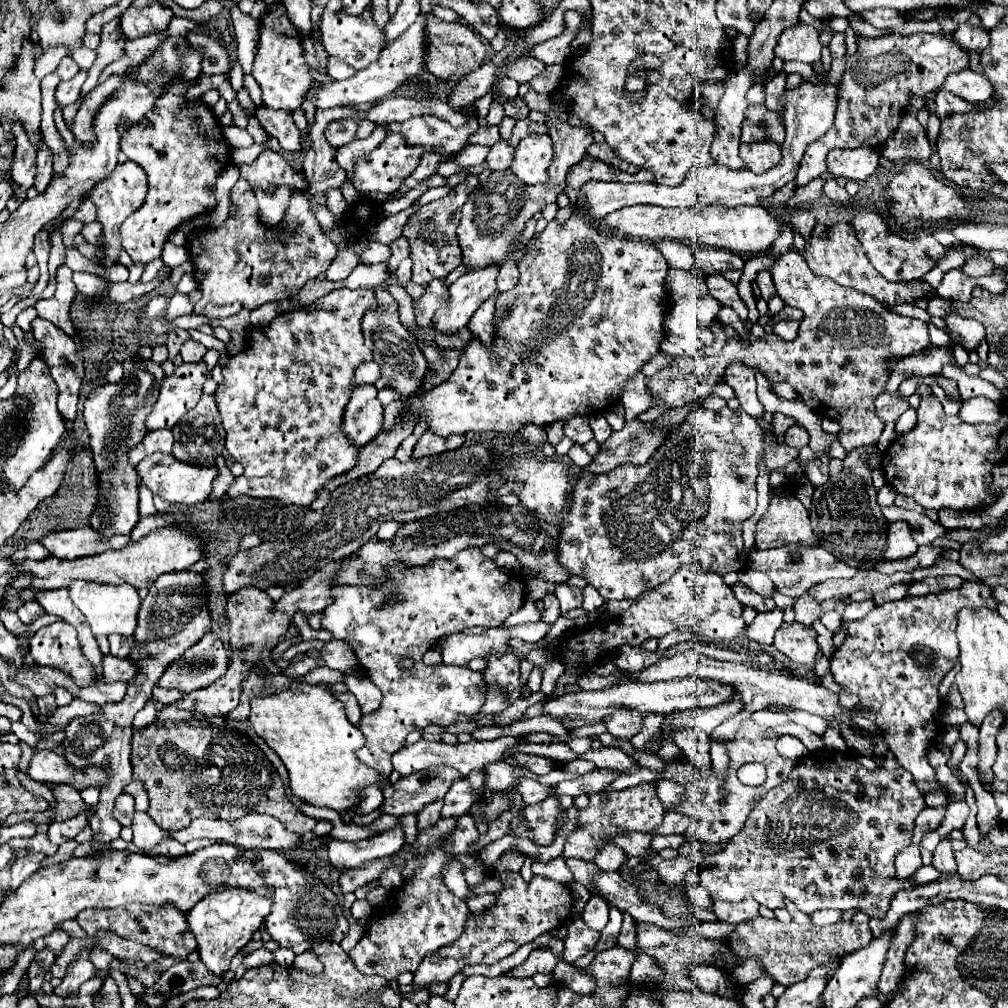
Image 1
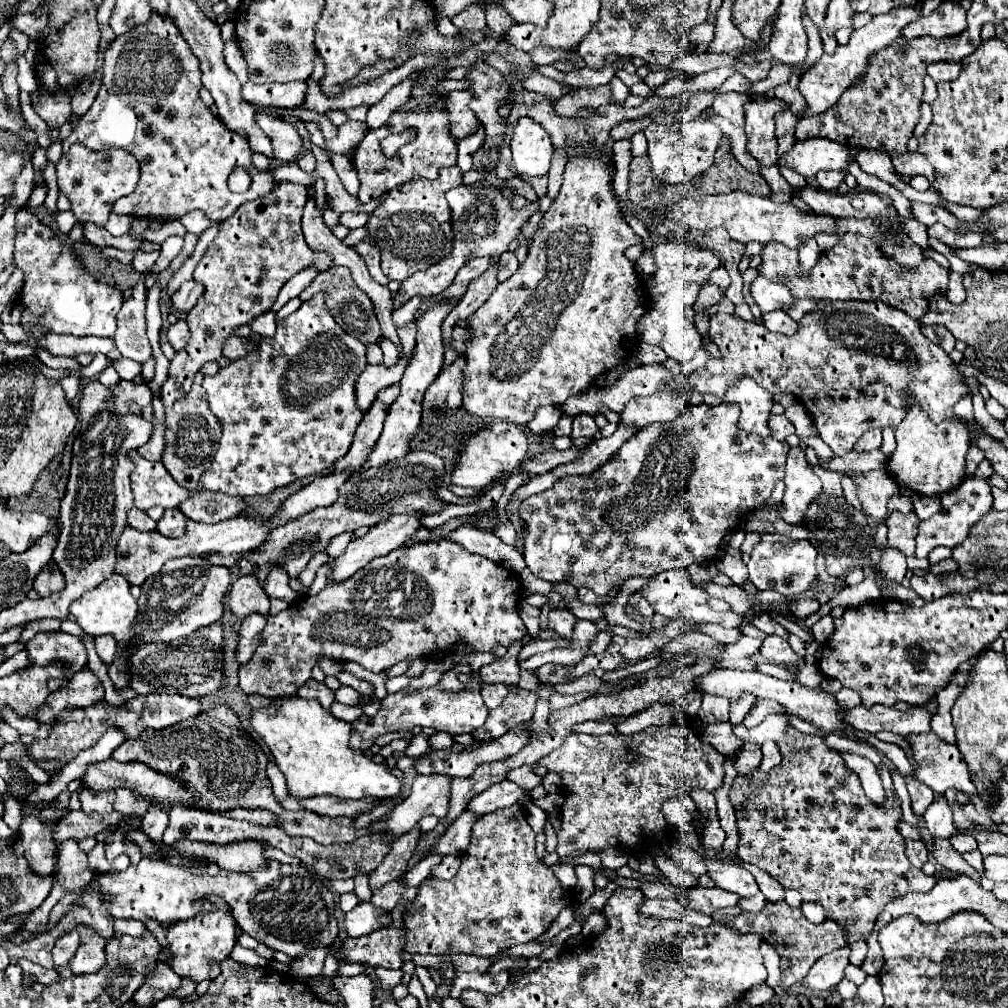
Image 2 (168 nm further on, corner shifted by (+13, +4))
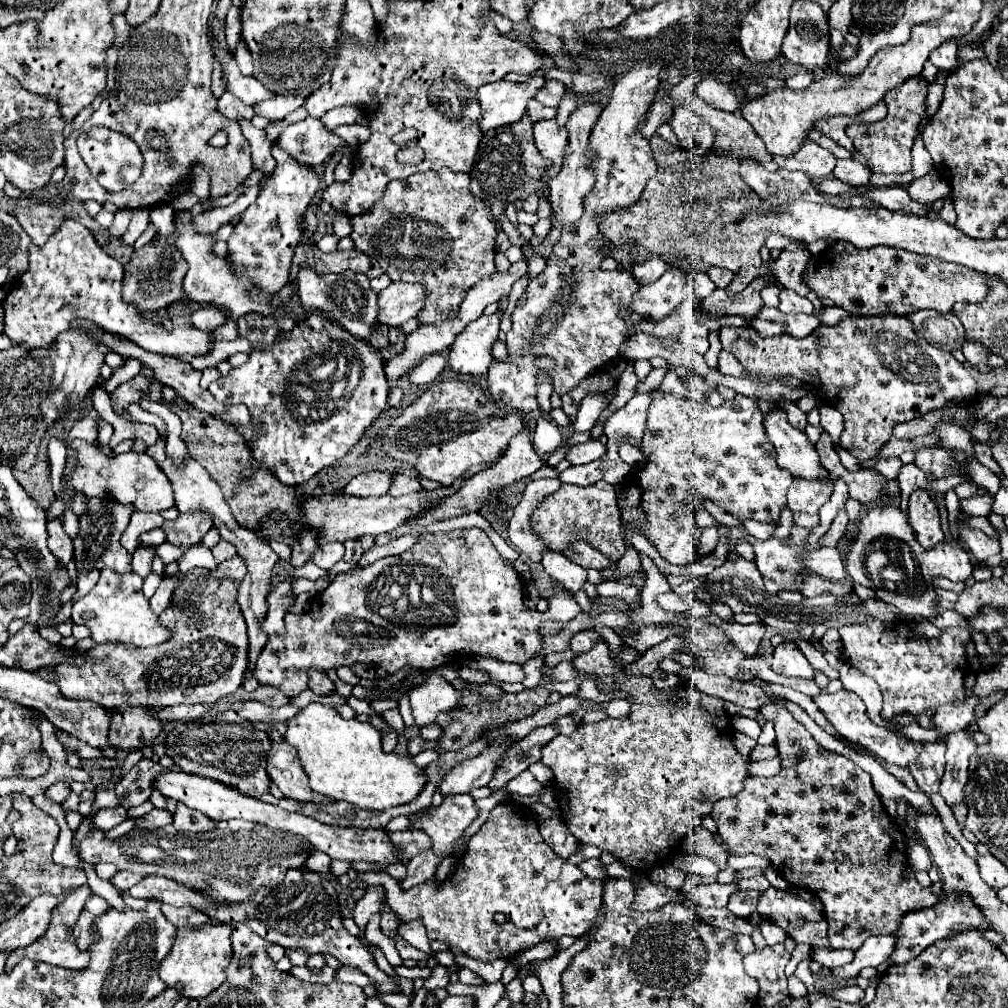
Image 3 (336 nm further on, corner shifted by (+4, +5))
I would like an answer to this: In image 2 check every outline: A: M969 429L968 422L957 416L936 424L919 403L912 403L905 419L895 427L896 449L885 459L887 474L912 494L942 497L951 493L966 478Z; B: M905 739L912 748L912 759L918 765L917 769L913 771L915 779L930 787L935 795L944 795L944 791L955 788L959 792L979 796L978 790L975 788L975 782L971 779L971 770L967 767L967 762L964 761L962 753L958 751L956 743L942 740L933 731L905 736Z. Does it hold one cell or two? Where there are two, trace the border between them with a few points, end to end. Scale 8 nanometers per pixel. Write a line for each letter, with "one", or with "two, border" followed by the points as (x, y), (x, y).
A: one
B: one

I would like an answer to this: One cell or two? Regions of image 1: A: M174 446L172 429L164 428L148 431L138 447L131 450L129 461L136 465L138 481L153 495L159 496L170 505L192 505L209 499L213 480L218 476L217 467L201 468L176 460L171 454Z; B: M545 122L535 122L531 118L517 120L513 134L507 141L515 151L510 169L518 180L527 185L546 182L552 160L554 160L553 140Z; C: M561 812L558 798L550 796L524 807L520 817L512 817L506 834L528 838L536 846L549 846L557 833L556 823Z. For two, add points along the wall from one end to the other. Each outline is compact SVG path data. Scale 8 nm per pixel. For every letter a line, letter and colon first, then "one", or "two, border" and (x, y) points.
A: two, border (170, 453), (163, 453), (161, 451), (151, 453), (136, 465)
B: two, border (547, 133), (531, 133), (523, 137), (515, 149)
C: one

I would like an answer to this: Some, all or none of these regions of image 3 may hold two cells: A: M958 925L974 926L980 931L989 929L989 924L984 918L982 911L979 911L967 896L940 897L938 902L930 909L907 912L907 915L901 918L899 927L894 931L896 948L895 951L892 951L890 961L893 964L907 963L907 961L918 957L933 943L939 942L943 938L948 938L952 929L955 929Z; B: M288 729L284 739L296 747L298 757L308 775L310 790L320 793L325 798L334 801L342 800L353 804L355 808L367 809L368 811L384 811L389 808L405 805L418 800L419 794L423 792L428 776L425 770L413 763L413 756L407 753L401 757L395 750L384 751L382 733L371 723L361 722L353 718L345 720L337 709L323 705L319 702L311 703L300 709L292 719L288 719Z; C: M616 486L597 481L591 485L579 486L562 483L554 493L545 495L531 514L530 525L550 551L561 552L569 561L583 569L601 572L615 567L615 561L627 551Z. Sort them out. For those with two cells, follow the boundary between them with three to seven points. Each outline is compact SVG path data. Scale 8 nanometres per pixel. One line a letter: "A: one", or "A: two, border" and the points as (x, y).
A: one
B: one
C: two, border (561, 552), (578, 539), (582, 539), (614, 561)

